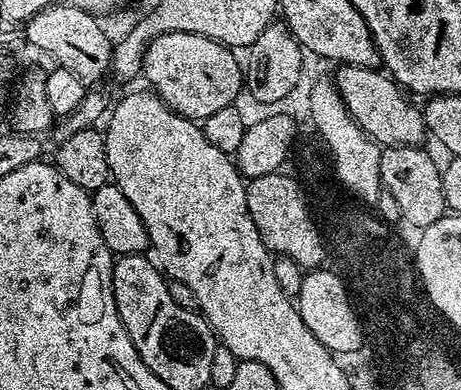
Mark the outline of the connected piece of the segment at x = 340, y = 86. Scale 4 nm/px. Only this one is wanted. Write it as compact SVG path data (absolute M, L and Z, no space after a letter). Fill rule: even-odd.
M339 66L336 86L348 113L364 129L375 143L400 147L403 145L418 145L427 134L426 122L422 119L422 112L416 106L413 107L389 74L373 67L347 67ZM382 74L382 75L381 75ZM403 95L403 96L402 96Z

